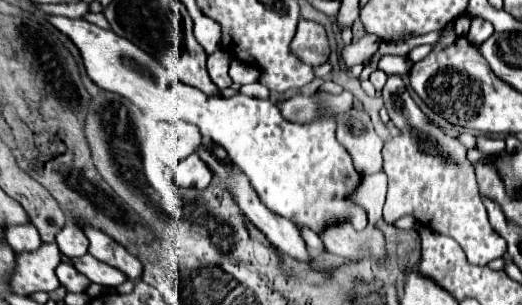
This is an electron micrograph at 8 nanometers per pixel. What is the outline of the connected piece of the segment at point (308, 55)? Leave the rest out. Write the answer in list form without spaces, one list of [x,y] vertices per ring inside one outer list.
[[[301,19],[291,43],[291,51],[309,65],[323,65],[329,57],[327,33],[319,23]]]

